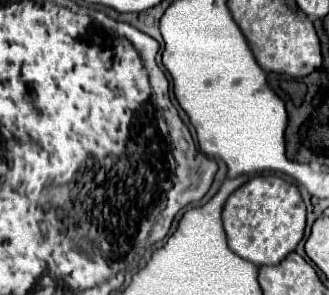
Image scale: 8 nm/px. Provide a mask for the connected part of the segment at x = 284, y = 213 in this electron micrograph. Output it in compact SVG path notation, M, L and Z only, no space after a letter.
M255 176L237 188L223 208L223 226L229 238L229 248L257 264L279 264L291 254L305 234L305 204L295 184L279 176Z

